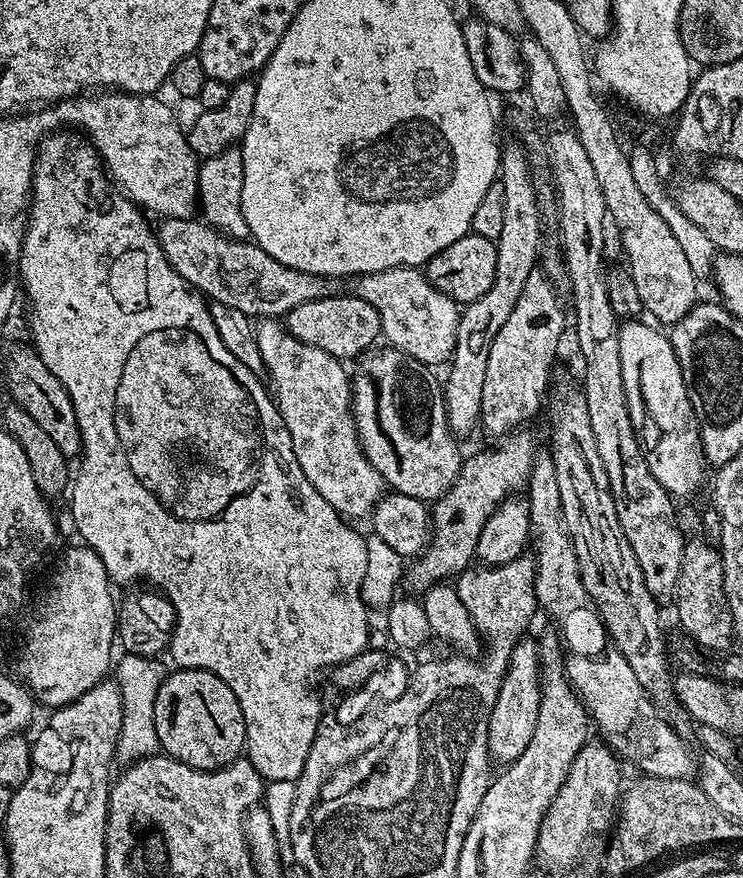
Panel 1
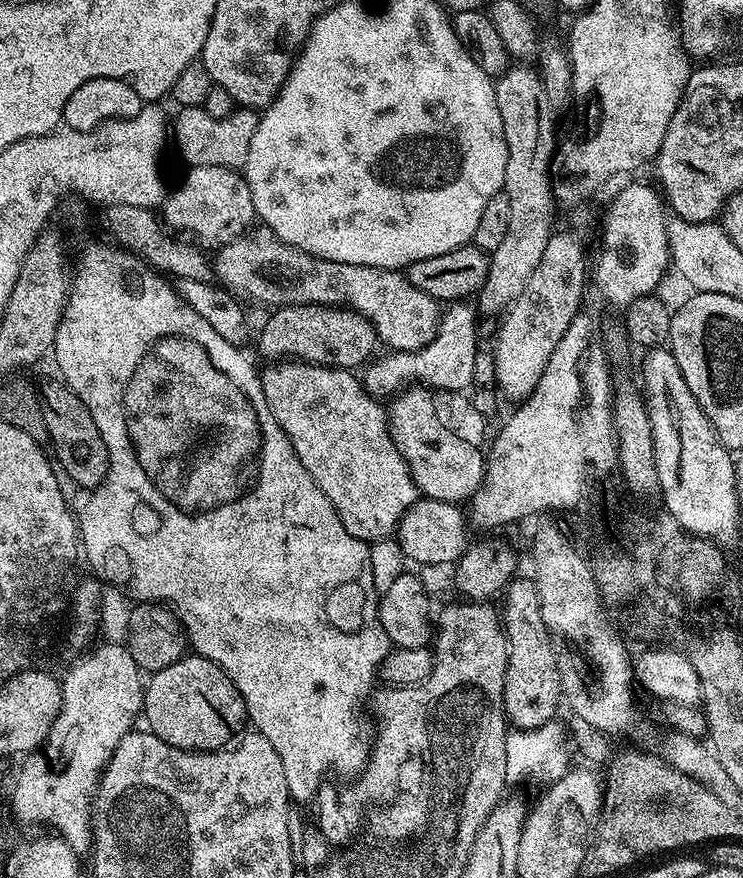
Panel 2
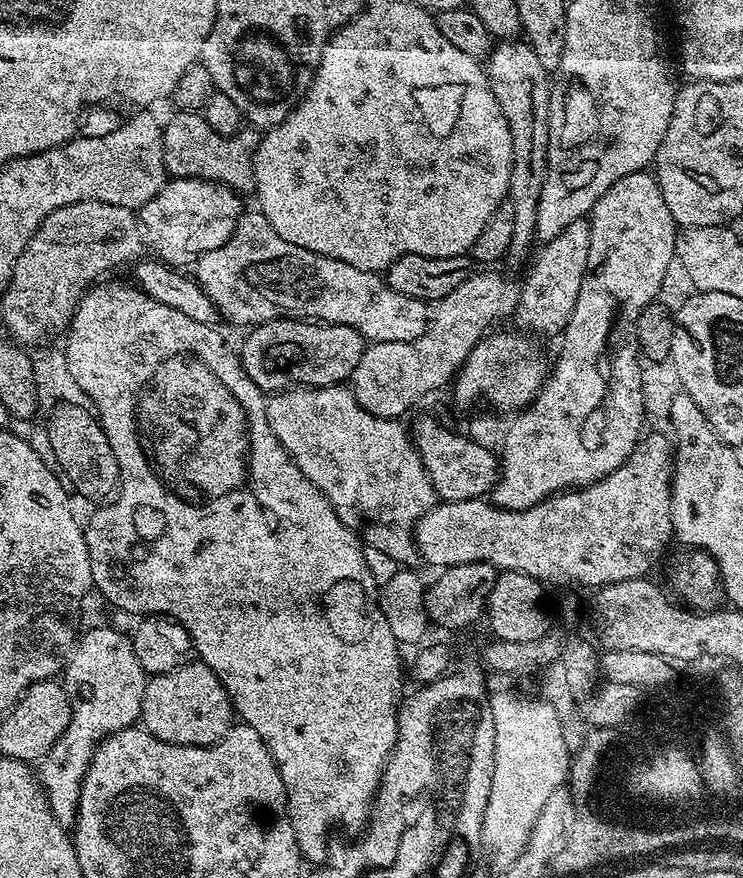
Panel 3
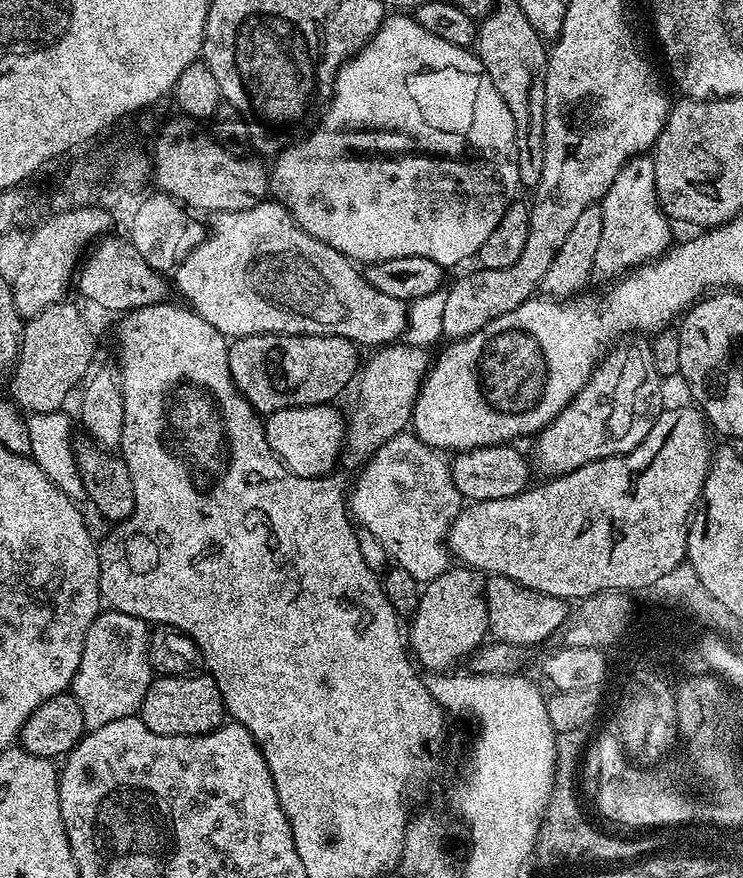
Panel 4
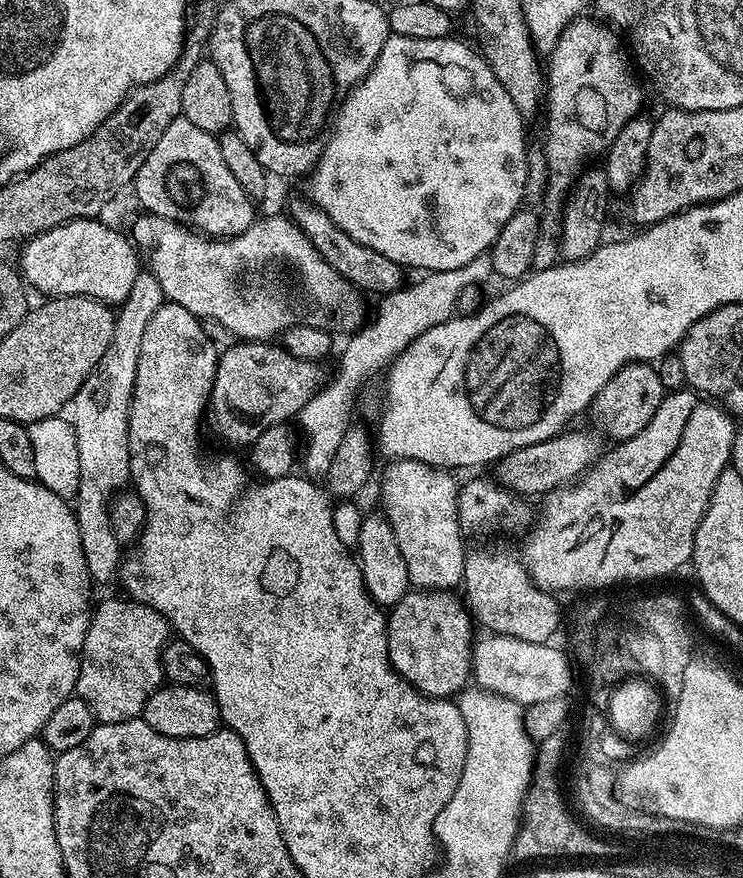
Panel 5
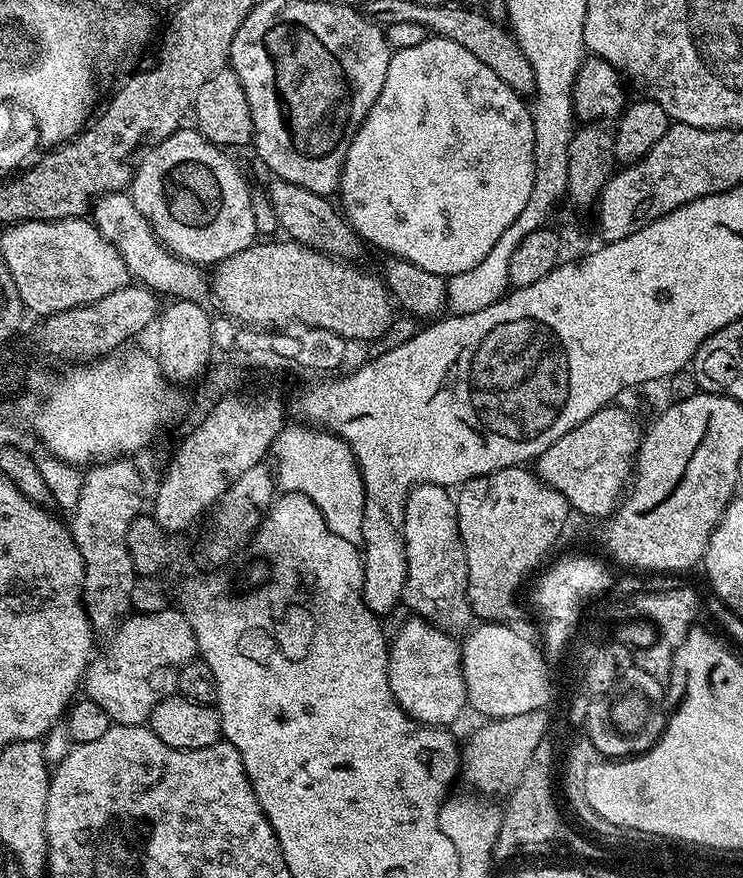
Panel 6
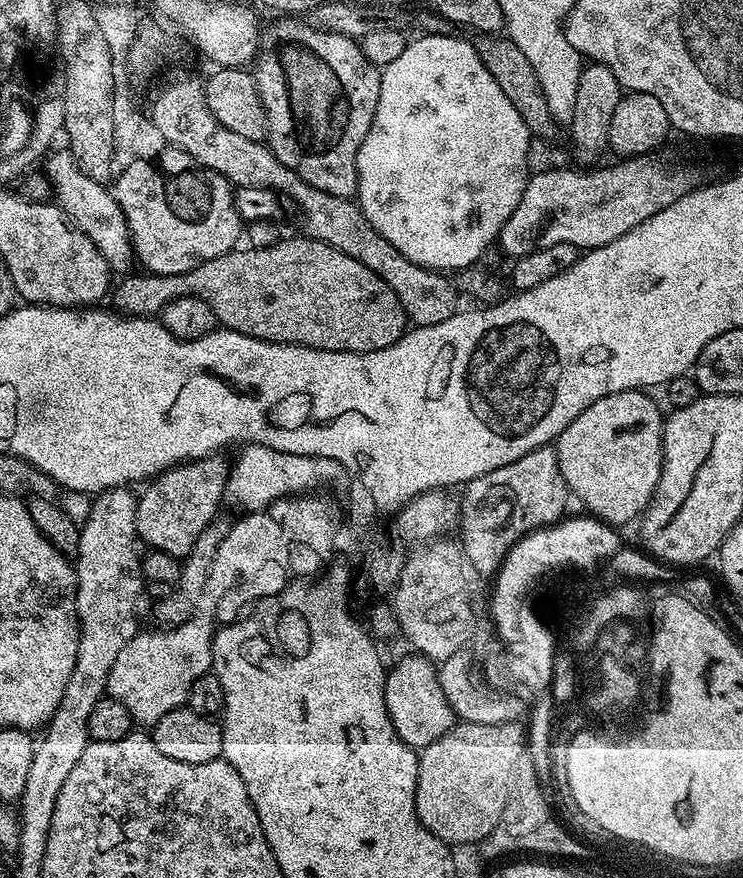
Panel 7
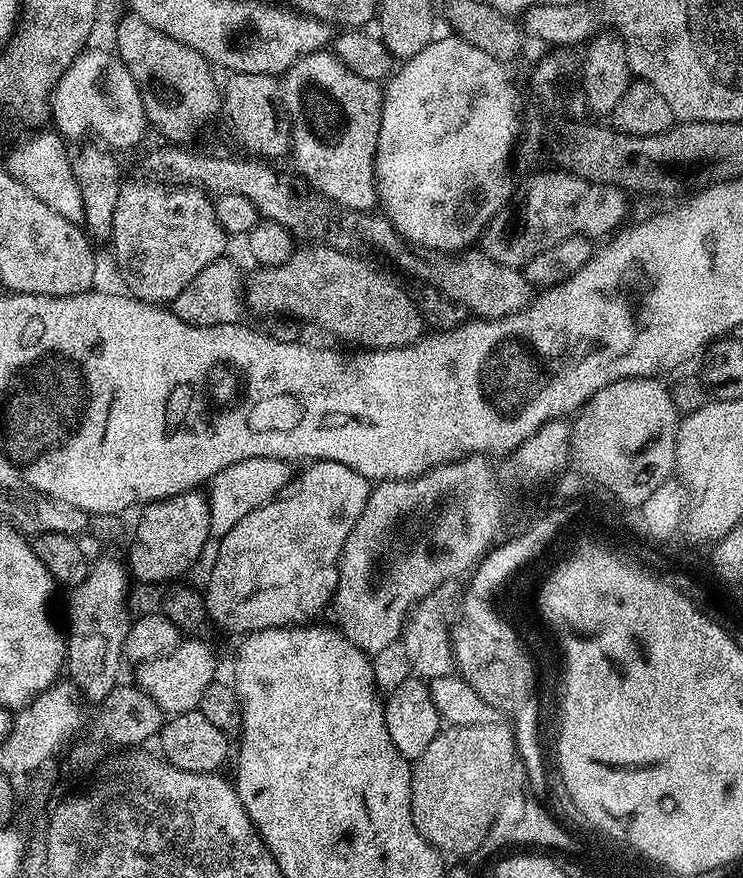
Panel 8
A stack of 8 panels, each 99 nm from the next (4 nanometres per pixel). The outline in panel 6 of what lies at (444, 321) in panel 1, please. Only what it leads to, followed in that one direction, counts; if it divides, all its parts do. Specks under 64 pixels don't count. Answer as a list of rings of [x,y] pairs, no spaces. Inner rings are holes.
[[[127,191],[107,192],[105,196],[97,196],[90,209],[90,219],[102,234],[102,238],[106,238],[106,242],[112,244],[118,254],[122,254],[122,262],[126,262],[126,270],[133,281],[164,298],[197,302],[209,299],[210,280],[205,269],[169,252],[156,237],[150,222],[146,222],[138,206],[134,206]]]

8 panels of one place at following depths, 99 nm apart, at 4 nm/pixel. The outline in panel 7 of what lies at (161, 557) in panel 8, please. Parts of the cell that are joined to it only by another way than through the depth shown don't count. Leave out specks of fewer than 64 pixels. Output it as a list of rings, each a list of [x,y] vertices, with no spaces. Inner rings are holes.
[[[223,455],[208,456],[205,460],[197,460],[187,464],[178,464],[175,468],[167,468],[159,476],[147,481],[143,485],[144,493],[139,493],[136,502],[136,534],[141,541],[149,545],[149,549],[164,552],[168,556],[183,558],[198,542],[202,530],[217,519],[220,504],[225,503],[224,491],[230,471],[229,461],[223,460]]]

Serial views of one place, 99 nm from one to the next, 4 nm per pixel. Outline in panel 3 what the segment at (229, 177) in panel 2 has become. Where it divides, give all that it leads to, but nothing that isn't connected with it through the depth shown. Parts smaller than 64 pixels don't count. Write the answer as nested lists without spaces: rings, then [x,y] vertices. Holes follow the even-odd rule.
[[[173,177],[138,210],[145,247],[165,264],[178,268],[191,265],[200,254],[217,249],[233,236],[244,212],[241,200],[239,193],[224,184]]]

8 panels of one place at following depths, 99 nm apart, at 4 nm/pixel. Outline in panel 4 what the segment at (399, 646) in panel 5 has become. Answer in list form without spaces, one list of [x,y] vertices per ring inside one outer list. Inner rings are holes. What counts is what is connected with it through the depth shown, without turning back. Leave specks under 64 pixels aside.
[[[450,566],[438,578],[427,581],[423,585],[416,601],[416,607],[411,613],[412,625],[406,628],[406,644],[414,657],[415,663],[421,669],[429,668],[432,674],[444,674],[449,671],[451,664],[460,659],[469,657],[474,651],[485,643],[489,635],[488,606],[484,602],[484,589],[486,580],[475,568],[467,566]]]

